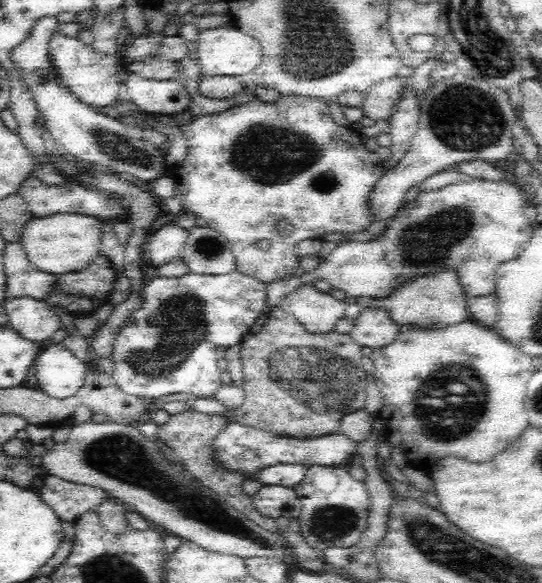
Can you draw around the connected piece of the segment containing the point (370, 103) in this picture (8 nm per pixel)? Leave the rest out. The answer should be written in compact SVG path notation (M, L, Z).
M396 76L376 83L366 93L362 104L363 115L373 121L387 120L401 98L406 77Z

